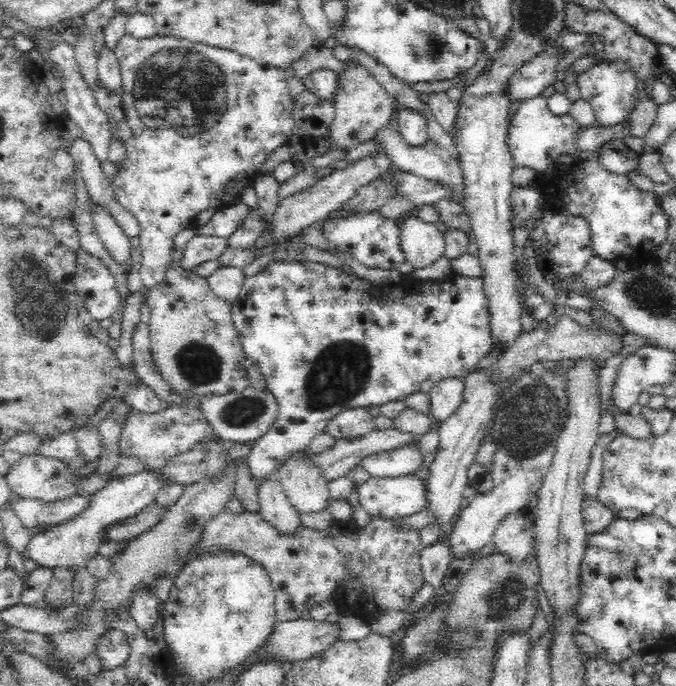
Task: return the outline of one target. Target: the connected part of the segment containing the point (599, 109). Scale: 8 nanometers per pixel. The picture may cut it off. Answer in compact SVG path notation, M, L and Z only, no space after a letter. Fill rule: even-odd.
M599 56L593 65L583 73L578 74L580 99L588 102L594 112L594 126L612 128L624 123L628 116L635 110L636 97L640 82L633 67L625 58L603 58Z

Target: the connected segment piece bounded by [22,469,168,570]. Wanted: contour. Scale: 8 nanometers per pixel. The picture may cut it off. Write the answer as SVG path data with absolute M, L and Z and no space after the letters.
M147 469L133 475L112 478L100 490L88 497L88 503L74 518L33 535L22 556L34 560L40 566L48 566L52 569L85 568L90 559L99 555L101 546L108 540L109 530L114 525L121 525L129 518L134 518L145 506L154 503L158 491L166 484L168 481L164 479L160 481L160 477L156 477L152 470Z

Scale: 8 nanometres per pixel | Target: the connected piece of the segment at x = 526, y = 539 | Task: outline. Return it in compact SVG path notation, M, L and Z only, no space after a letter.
M510 512L498 523L495 528L492 544L497 551L503 554L509 554L514 559L524 559L530 553L532 538L535 536L534 528L532 528L532 520L523 512Z

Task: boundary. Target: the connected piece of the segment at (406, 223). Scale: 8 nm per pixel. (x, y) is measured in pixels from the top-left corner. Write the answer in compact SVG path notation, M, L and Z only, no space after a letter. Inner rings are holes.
M416 212L396 219L398 239L404 260L417 268L426 268L440 259L445 250L443 233L434 223L424 222Z

